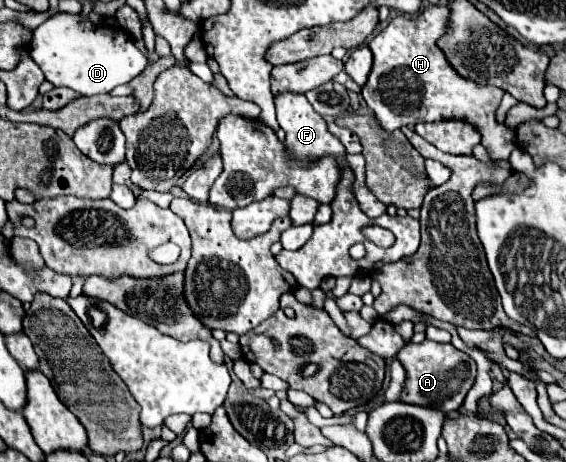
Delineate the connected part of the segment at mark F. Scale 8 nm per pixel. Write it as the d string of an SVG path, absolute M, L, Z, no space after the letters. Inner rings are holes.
M297 92L277 94L275 96L275 110L277 110L277 122L286 133L285 145L287 151L294 158L297 158L301 164L309 164L309 162L313 162L321 156L327 156L327 154L343 160L345 148L341 148L341 142L335 136L331 136L325 120L313 110L313 106L307 102L305 94L297 94Z

